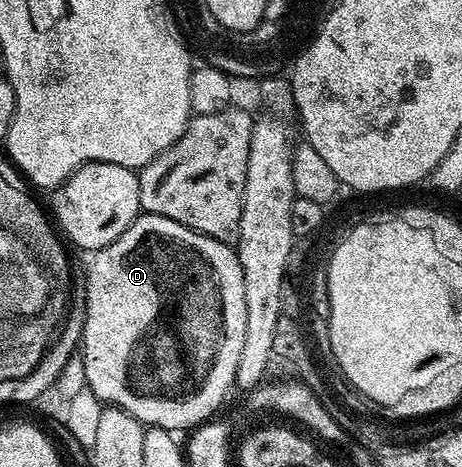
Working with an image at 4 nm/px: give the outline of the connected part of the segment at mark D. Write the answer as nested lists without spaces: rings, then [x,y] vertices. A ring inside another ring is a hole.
[[[143,212],[130,224],[128,231],[124,231],[124,235],[120,235],[120,239],[116,239],[108,247],[97,250],[93,257],[94,262],[91,263],[90,270],[87,271],[86,278],[84,278],[87,317],[80,346],[80,356],[89,392],[94,392],[100,400],[106,401],[102,403],[123,409],[125,413],[132,415],[146,427],[190,431],[201,425],[203,421],[211,420],[217,414],[214,412],[225,403],[226,396],[235,388],[237,364],[240,360],[240,351],[244,346],[246,323],[244,271],[238,262],[237,252],[222,241],[217,241],[208,235],[197,233],[176,223],[176,219],[164,219],[164,215]],[[114,337],[119,337],[120,340],[127,341],[130,345],[142,346],[139,349],[126,349],[123,353],[117,353],[114,350]]]

